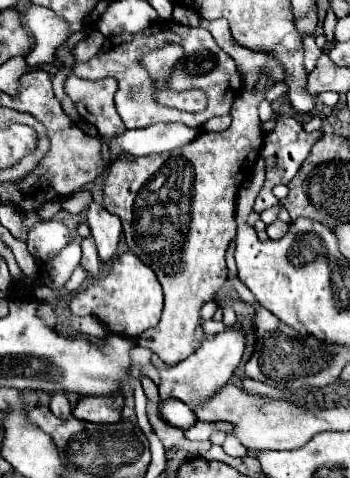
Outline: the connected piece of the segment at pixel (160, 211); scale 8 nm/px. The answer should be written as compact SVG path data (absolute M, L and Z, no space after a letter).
M261 73L255 87L249 91L241 91L233 101L231 117L233 123L223 133L201 133L193 143L179 147L177 151L165 155L145 155L145 157L131 157L121 155L109 165L107 185L105 185L105 209L121 219L125 241L131 253L135 253L145 265L153 269L157 275L163 293L165 293L165 309L157 327L147 329L137 339L137 345L149 347L155 351L167 365L177 365L179 361L187 359L187 353L197 351L201 347L205 333L201 327L201 307L203 303L211 301L217 291L227 281L227 265L225 265L225 249L231 239L235 239L235 203L239 185L251 177L259 151L263 147L263 127L257 115L259 103L265 99L265 91L271 89L275 81Z

